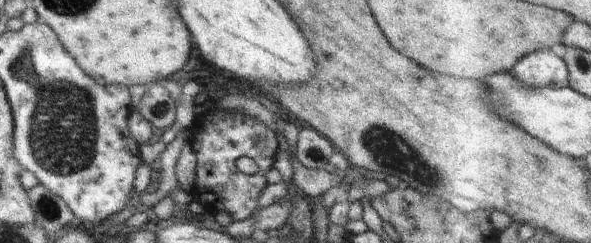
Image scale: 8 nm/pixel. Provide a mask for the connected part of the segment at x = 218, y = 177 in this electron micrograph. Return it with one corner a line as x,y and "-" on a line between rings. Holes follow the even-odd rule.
216,111
210,117
197,117
195,119
196,131
192,133
191,144
196,153
197,167
194,171
195,180
189,192
194,195
196,203
202,205
206,211
217,212
226,211
233,221
242,221
252,216
258,207
258,199
265,188
264,174
273,167
276,151
278,151
278,141
276,133
268,129
264,123
258,121
256,117
244,115
244,113
232,113
232,111
-
239,157
250,157
258,165
258,173
247,176
236,168
236,159

